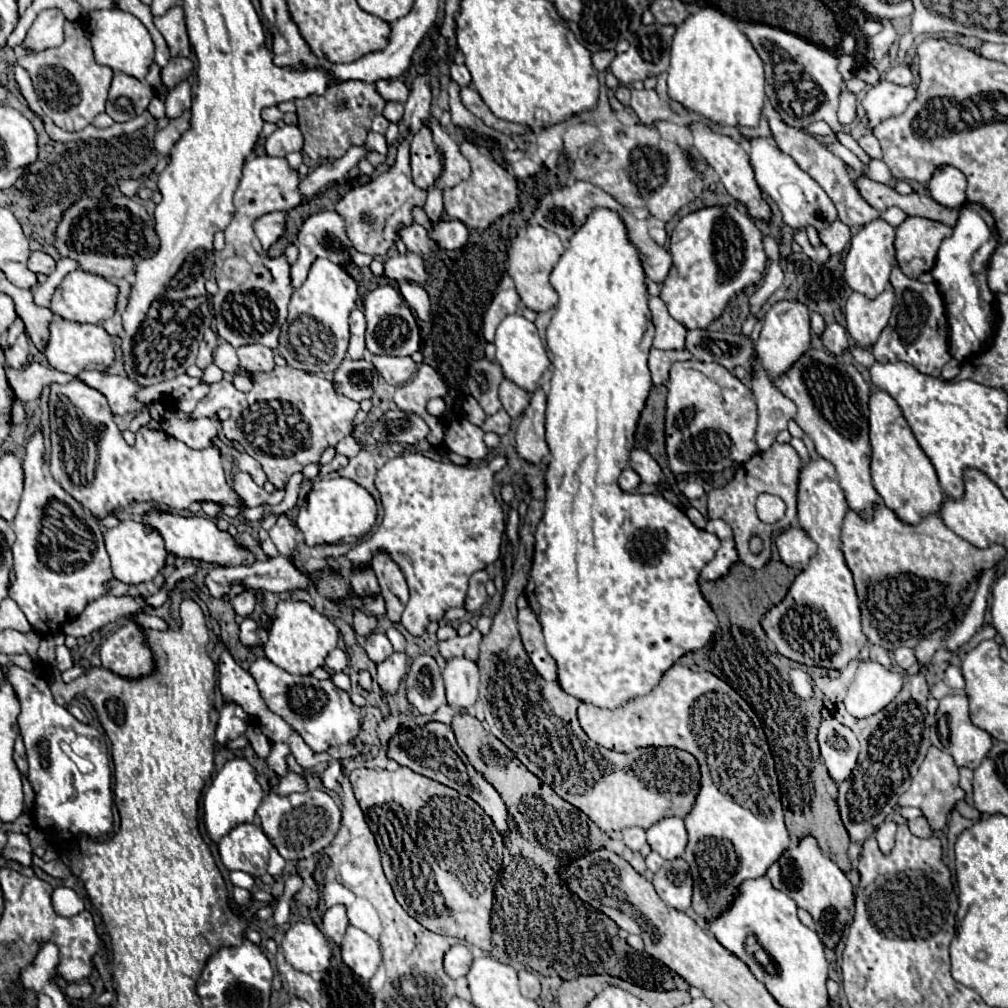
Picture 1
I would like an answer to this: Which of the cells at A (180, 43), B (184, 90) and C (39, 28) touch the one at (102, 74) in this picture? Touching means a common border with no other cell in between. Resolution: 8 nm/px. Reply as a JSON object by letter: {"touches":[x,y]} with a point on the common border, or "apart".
{"A":"apart","B":"apart","C":{"touches":[50,46]}}

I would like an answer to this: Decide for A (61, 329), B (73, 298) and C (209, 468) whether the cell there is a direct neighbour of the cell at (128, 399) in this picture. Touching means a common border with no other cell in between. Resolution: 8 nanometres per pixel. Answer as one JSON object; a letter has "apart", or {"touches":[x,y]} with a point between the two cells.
{"A":{"touches":[91,369]},"B":"apart","C":{"touches":[99,392]}}

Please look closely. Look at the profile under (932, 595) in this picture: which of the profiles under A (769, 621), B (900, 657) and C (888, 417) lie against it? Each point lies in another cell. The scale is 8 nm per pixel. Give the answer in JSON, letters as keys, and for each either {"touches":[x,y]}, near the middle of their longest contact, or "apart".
{"A":{"touches":[852,577]},"B":{"touches":[901,646]},"C":{"touches":[901,519]}}

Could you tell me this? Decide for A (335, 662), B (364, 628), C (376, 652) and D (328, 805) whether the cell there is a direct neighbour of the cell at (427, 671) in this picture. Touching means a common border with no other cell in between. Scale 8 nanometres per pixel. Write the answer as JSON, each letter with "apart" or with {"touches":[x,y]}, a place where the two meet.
{"A":"apart","B":"apart","C":"apart","D":"apart"}

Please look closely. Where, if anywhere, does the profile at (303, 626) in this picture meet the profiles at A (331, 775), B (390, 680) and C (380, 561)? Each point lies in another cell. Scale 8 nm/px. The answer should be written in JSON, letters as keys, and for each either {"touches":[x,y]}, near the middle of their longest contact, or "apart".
{"A":"apart","B":"apart","C":"apart"}

